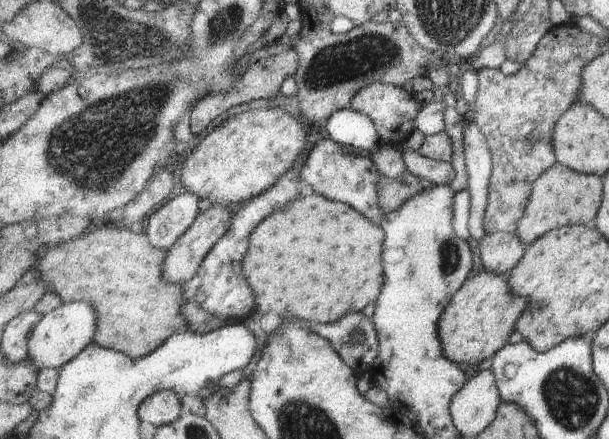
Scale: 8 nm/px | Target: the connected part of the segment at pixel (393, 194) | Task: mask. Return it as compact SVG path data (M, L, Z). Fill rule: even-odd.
M407 172L405 177L399 180L393 180L389 176L383 176L383 180L379 182L379 190L381 191L381 208L385 214L399 210L407 200L411 200L413 196L425 192L429 186L433 186L430 180Z

